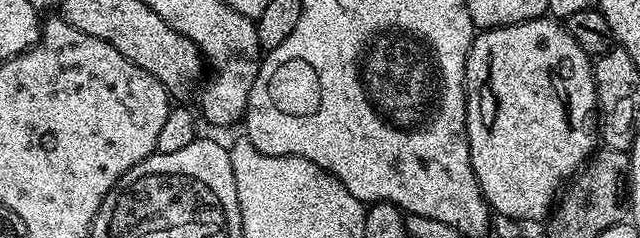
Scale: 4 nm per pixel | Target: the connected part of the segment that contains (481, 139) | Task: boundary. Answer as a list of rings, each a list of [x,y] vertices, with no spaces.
[[[551,17],[530,19],[524,23],[514,23],[508,27],[483,29],[472,39],[471,48],[467,54],[467,64],[465,65],[469,157],[483,198],[487,200],[488,208],[496,216],[504,215],[507,219],[546,220],[556,206],[557,196],[562,192],[565,184],[595,154],[597,140],[599,139],[599,128],[597,125],[583,125],[583,89],[595,91],[595,81],[589,81],[589,72],[592,70],[592,56],[585,54],[581,45],[577,45],[577,41],[573,41],[573,37],[567,32],[566,26],[562,22]]]

